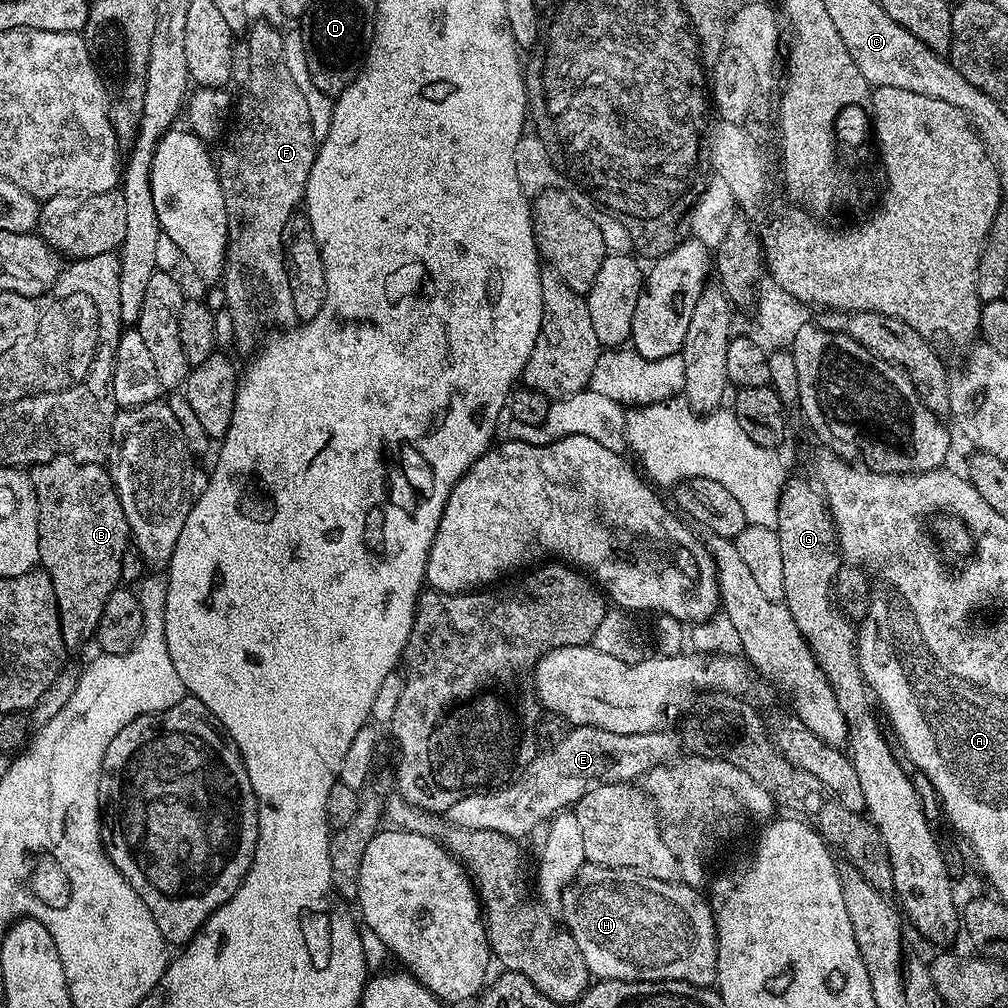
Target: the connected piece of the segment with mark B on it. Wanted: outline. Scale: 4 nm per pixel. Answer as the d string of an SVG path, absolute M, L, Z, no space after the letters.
M59 456L45 464L35 465L30 475L38 502L40 564L54 586L62 642L65 649L72 653L78 651L87 640L91 641L95 637L102 610L106 606L106 598L110 598L115 588L121 587L122 558L124 551L130 546L128 523L112 481L112 474L104 464L79 464L69 456Z

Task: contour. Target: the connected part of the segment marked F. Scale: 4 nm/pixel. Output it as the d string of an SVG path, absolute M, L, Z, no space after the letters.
M268 22L253 23L246 33L246 43L250 50L250 78L246 85L248 93L241 98L237 108L235 105L234 119L227 133L228 141L224 144L224 153L218 156L218 169L225 196L226 218L229 219L222 277L224 304L232 319L232 332L236 335L237 346L242 351L251 353L269 330L297 323L294 298L290 295L288 266L284 258L284 227L293 212L301 207L306 182L310 178L310 166L314 166L318 151L318 142L310 126L310 110L306 107L306 98L302 98L302 90L294 86L294 78L290 78L290 70L286 70L281 29L276 29L276 26Z

